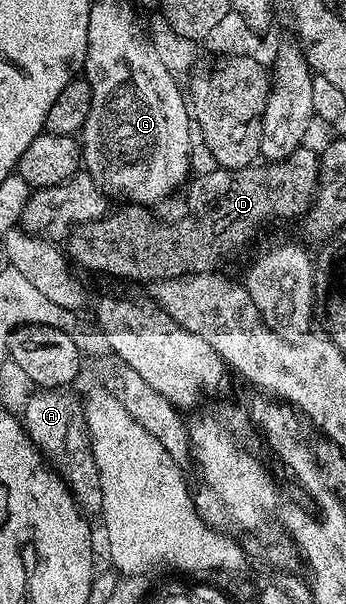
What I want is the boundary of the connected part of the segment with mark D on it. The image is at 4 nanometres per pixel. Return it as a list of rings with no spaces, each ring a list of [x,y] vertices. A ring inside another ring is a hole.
[[[309,145],[298,147],[295,153],[280,161],[271,161],[265,167],[252,165],[237,170],[213,169],[205,179],[205,191],[213,195],[213,203],[197,199],[193,212],[182,217],[178,223],[160,223],[152,219],[145,209],[125,209],[118,215],[106,214],[105,218],[92,223],[84,223],[68,232],[69,251],[67,255],[74,264],[98,271],[101,275],[115,275],[121,279],[131,279],[135,283],[152,285],[165,279],[181,279],[185,275],[208,275],[216,272],[217,267],[228,255],[233,255],[268,219],[293,219],[303,217],[317,198],[317,182],[321,161],[318,152]]]

